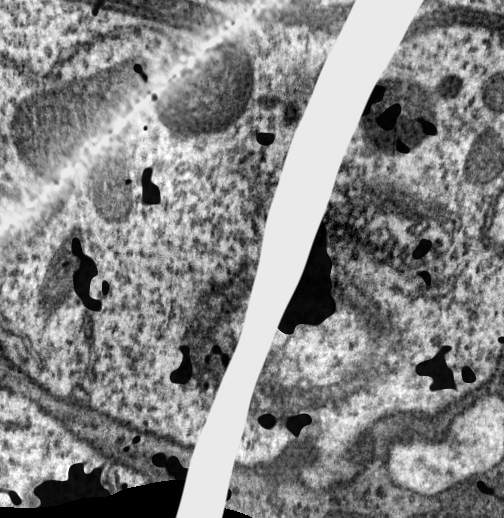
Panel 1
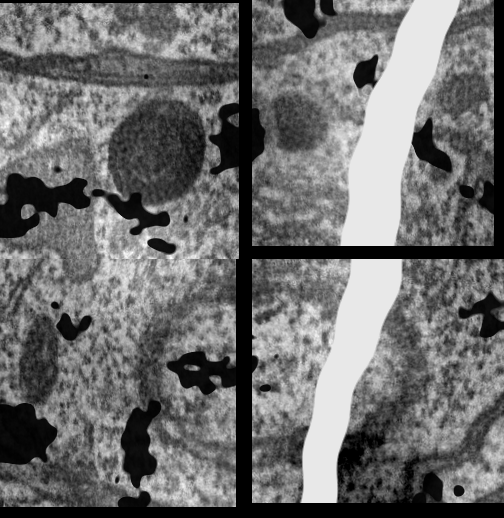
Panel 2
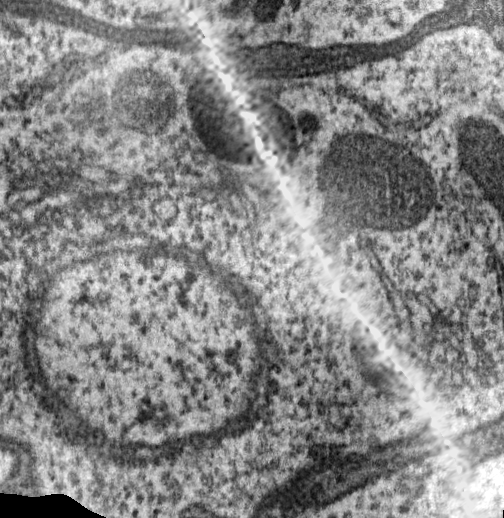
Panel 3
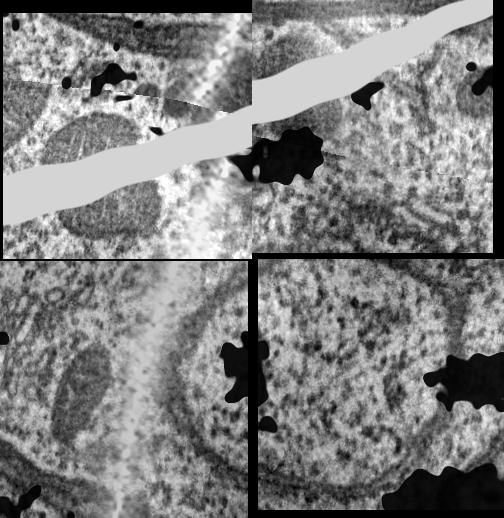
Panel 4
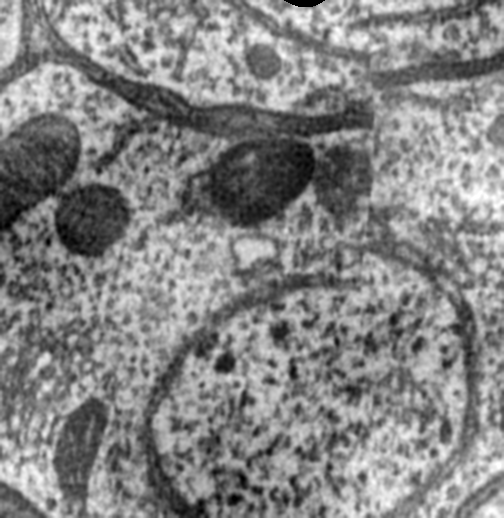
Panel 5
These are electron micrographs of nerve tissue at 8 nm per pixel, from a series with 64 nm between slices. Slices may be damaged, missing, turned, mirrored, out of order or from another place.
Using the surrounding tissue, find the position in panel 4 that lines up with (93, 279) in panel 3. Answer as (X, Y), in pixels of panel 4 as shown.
(384, 301)

